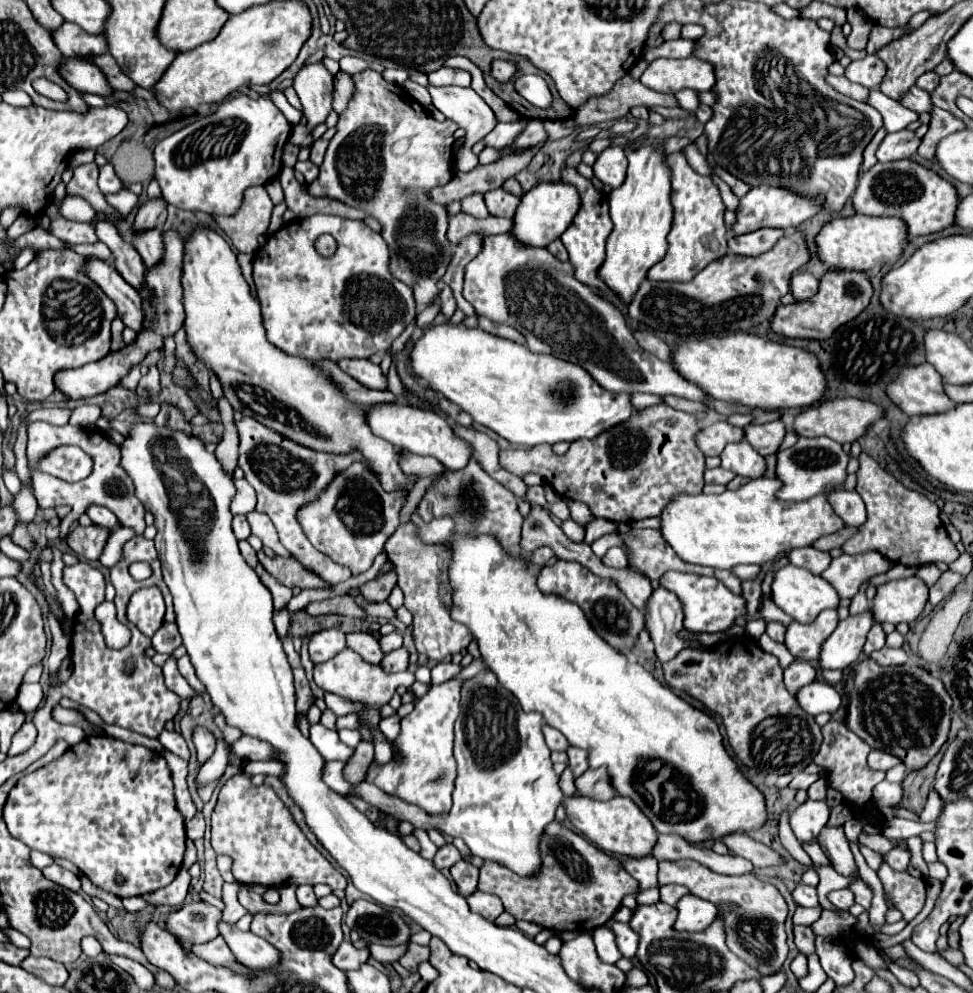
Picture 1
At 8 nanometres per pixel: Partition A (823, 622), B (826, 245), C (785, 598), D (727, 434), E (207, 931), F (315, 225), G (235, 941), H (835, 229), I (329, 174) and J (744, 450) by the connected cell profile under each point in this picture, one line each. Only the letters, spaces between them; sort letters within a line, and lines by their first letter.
A
B H
C
D
E
F
G
I
J

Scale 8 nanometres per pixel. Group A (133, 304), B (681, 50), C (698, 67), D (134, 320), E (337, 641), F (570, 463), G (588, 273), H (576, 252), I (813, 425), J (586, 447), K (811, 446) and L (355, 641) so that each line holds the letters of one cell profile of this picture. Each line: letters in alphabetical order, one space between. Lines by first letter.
A D
B
C
E
F J
G H
I
K
L

